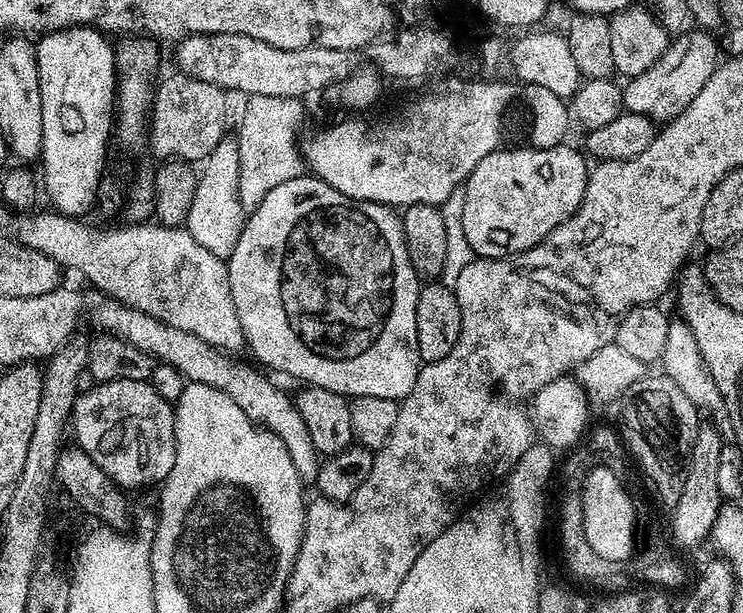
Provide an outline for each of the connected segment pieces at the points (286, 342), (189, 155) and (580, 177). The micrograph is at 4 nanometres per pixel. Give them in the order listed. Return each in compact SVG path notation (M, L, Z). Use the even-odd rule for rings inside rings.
M312 174L293 175L291 180L282 182L282 186L271 188L266 198L262 198L262 202L251 209L250 215L244 221L242 234L226 263L230 294L240 319L240 328L244 332L247 347L252 347L253 354L261 360L259 363L265 369L273 368L276 372L285 372L296 380L304 380L300 382L305 385L334 390L349 398L373 396L399 402L410 394L410 390L414 390L414 382L422 367L416 329L416 307L422 281L408 257L401 217L392 212L395 211L387 204L374 204L370 200L352 201L346 194L334 190L325 180Z
M175 74L176 76L165 75L163 79L159 81L156 98L152 101L152 114L150 117L150 152L154 157L157 156L157 161L185 161L185 162L203 162L210 153L214 150L214 146L218 146L218 142L223 140L226 135L226 129L224 129L224 123L228 120L228 104L224 101L224 96L226 96L225 89L221 88L219 84L211 84L210 82L202 82L198 78L193 76L186 76L183 74Z
M567 143L552 149L525 147L508 148L505 152L497 150L486 154L486 158L482 158L478 166L474 166L474 170L463 185L462 224L466 230L466 242L470 242L477 257L485 260L503 260L530 250L535 244L542 242L558 225L571 219L579 210L580 203L584 201L590 164L584 161L583 151L575 152L574 149L568 148Z

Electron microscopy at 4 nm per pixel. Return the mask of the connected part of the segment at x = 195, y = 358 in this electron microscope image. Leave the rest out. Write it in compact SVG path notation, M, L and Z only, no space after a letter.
M112 307L116 308L108 312L108 324L112 327L109 329L115 330L136 348L152 353L157 361L180 369L189 381L204 381L211 388L222 390L227 396L234 398L234 402L238 402L238 406L251 418L253 424L273 432L282 442L282 446L286 446L286 454L290 454L290 462L294 462L294 470L298 470L301 481L315 481L320 472L322 457L316 451L310 430L306 428L302 414L298 414L293 397L287 396L278 385L271 384L259 367L251 368L250 365L235 360L231 351L215 348L202 338L164 324L158 318L150 318L150 314L140 312L137 308Z

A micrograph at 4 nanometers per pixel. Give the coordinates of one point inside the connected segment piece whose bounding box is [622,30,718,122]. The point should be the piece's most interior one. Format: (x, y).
(673, 82)

